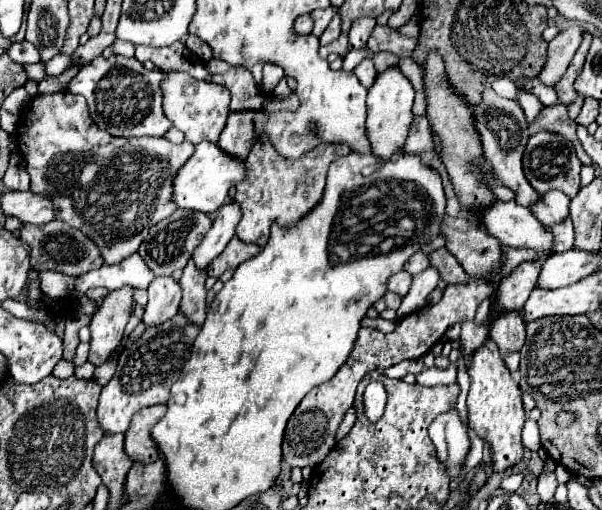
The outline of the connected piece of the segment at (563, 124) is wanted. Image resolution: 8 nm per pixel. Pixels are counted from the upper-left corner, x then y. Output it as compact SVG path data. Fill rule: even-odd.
M554 103L550 107L544 107L540 111L540 115L536 117L534 123L530 123L530 135L538 133L538 131L552 131L552 133L562 133L566 139L570 139L578 149L582 147L576 139L576 131L574 131L574 121L568 117L566 105L564 103Z

